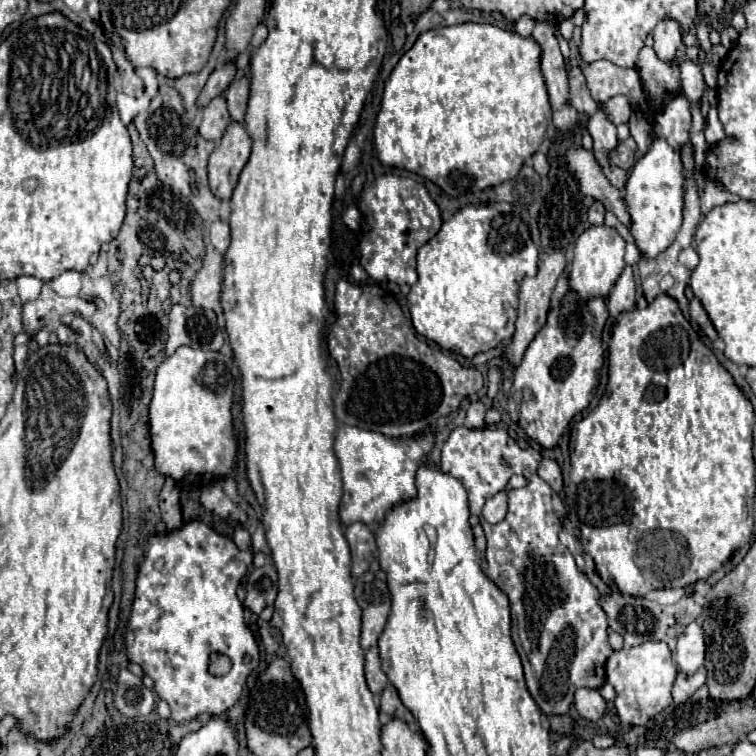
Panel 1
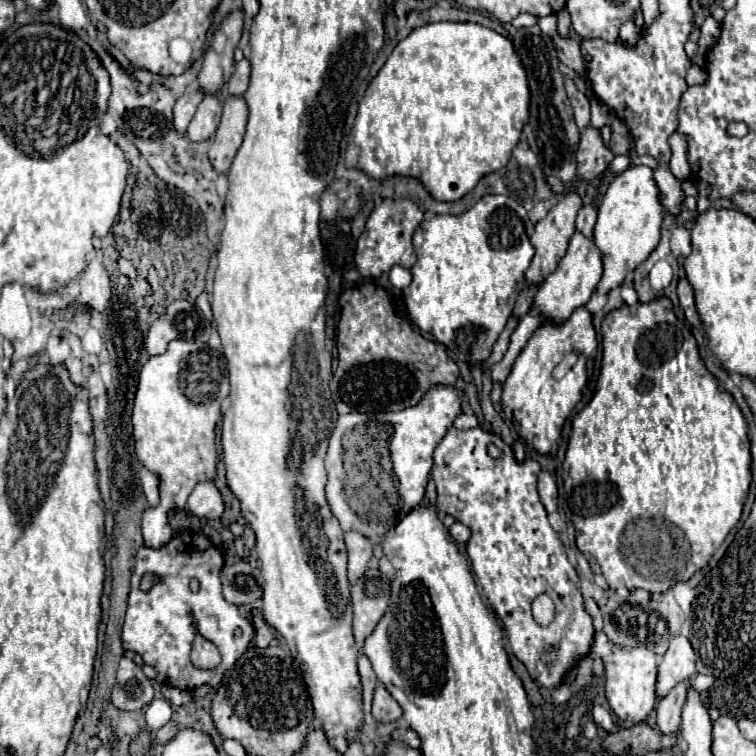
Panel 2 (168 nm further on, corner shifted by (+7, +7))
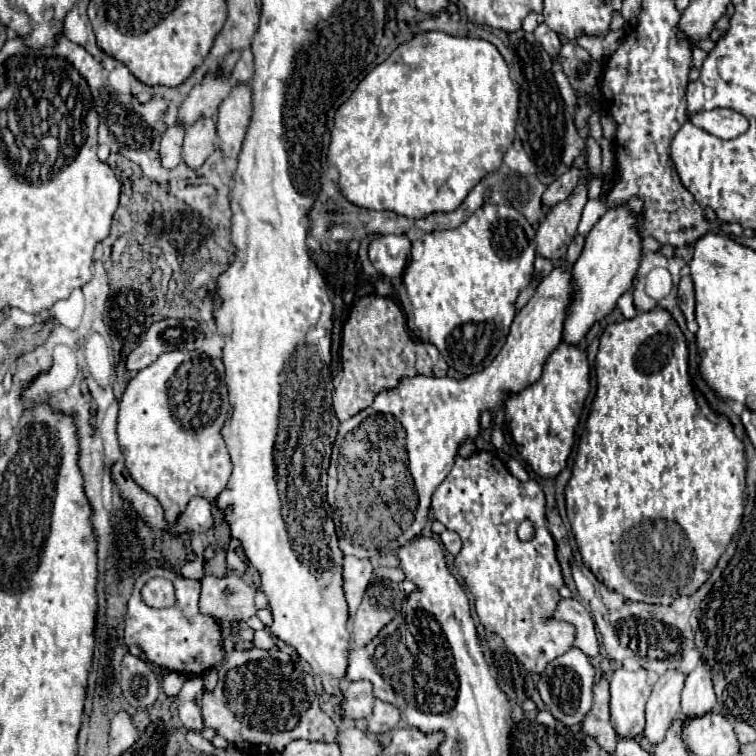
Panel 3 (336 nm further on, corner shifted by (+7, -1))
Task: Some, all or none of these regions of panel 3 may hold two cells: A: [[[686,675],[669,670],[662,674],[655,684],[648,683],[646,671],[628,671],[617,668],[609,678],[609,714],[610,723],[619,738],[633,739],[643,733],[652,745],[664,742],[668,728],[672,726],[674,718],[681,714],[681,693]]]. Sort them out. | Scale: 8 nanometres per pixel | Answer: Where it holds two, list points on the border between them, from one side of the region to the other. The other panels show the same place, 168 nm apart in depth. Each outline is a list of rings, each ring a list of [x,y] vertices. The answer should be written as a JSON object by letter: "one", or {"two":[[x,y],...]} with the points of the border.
{"A":{"two":[[652,689],[645,702],[643,732]]}}

